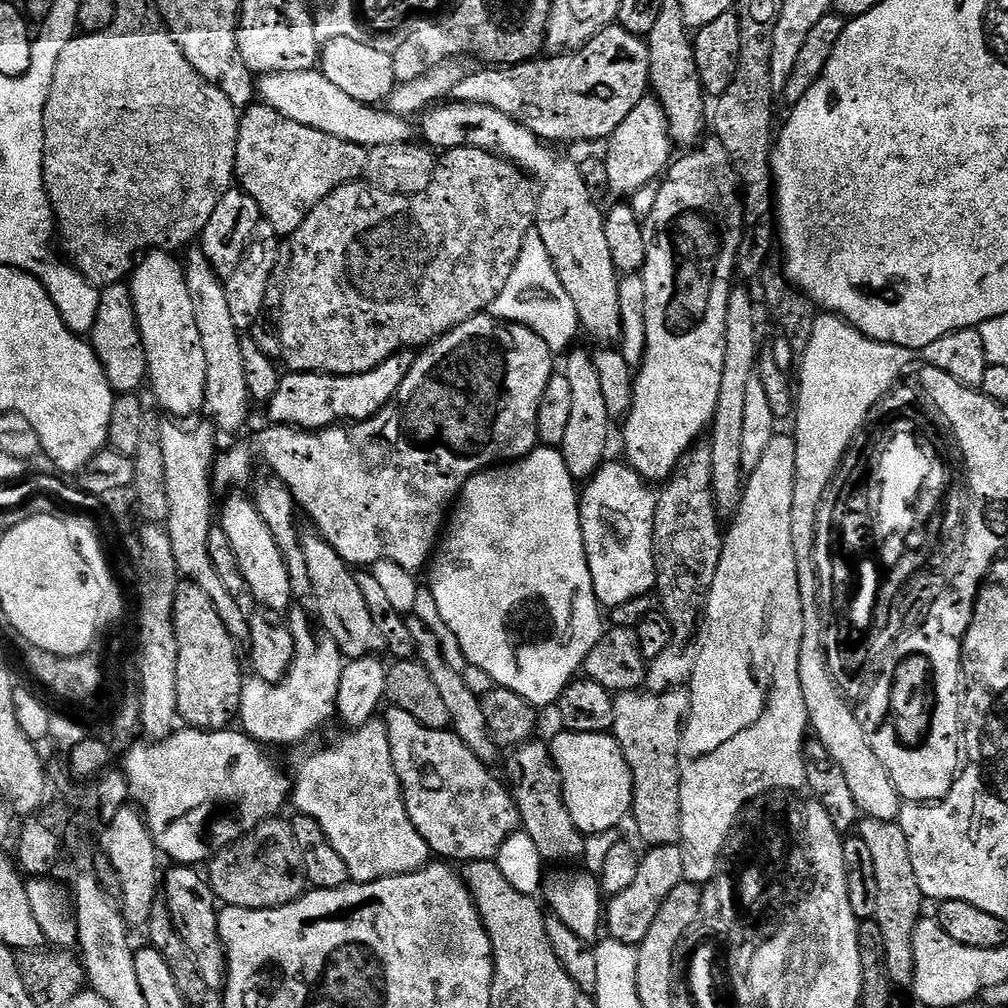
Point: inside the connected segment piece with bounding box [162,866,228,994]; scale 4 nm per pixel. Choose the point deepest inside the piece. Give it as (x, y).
(190, 898)

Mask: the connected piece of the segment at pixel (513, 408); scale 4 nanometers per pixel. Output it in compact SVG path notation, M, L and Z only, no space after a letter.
M491 314L475 316L462 322L462 326L458 326L454 331L448 332L439 340L427 345L413 359L412 369L406 374L398 394L378 415L372 416L368 420L348 422L343 426L319 430L291 428L285 424L269 423L268 428L253 434L250 444L236 444L233 448L226 449L225 452L223 449L217 455L212 466L212 483L217 489L243 489L240 488L243 484L248 486L253 483L254 473L257 471L257 469L255 470L256 459L261 460L262 463L268 464L267 471L271 475L282 478L282 482L286 482L286 486L292 489L297 509L303 515L305 512L312 519L311 527L319 532L322 539L330 542L330 546L334 546L334 550L338 550L338 554L346 563L353 566L371 566L383 560L389 560L390 562L398 562L398 566L402 566L402 570L407 572L423 573L429 567L438 547L438 541L441 539L442 529L449 519L450 509L455 505L460 491L464 489L464 483L475 472L480 472L483 468L491 468L501 462L521 460L523 456L528 455L533 448L537 447L538 406L542 406L542 394L546 394L546 386L554 375L552 360L554 360L554 353L546 346L546 342L542 342L542 338L538 338L538 334L534 334L529 328L524 328L521 324L507 324Z

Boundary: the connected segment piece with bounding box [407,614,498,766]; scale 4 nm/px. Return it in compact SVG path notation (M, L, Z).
M416 614L407 617L410 638L414 638L414 646L416 647L415 659L419 660L422 666L426 666L430 678L434 678L434 684L438 686L438 691L442 693L442 698L444 699L446 710L450 713L456 736L462 738L462 742L466 742L466 746L470 746L472 753L483 764L495 765L498 745L496 739L492 737L490 726L486 722L486 714L484 713L481 697L475 696L467 688L463 671L459 667L457 669L452 668L451 662L444 657L444 648L440 645L439 634L426 621L419 620L418 617L419 615Z

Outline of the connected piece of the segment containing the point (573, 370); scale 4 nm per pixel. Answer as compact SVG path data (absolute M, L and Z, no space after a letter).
M567 353L562 374L570 378L570 387L574 389L574 406L570 413L570 423L566 426L566 434L562 438L558 451L566 462L573 480L587 482L592 475L609 459L608 439L612 436L613 421L606 414L606 402L602 395L602 385L598 383L598 370L594 370L594 362L589 353Z

